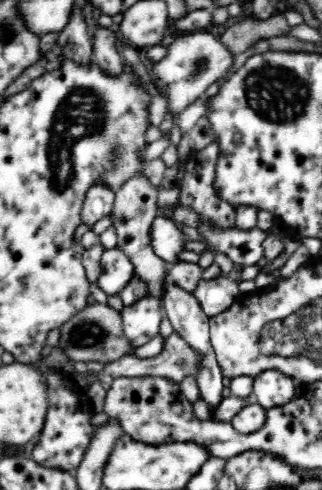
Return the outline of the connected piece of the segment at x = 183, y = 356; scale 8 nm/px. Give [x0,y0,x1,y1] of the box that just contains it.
[100,331,198,384]

